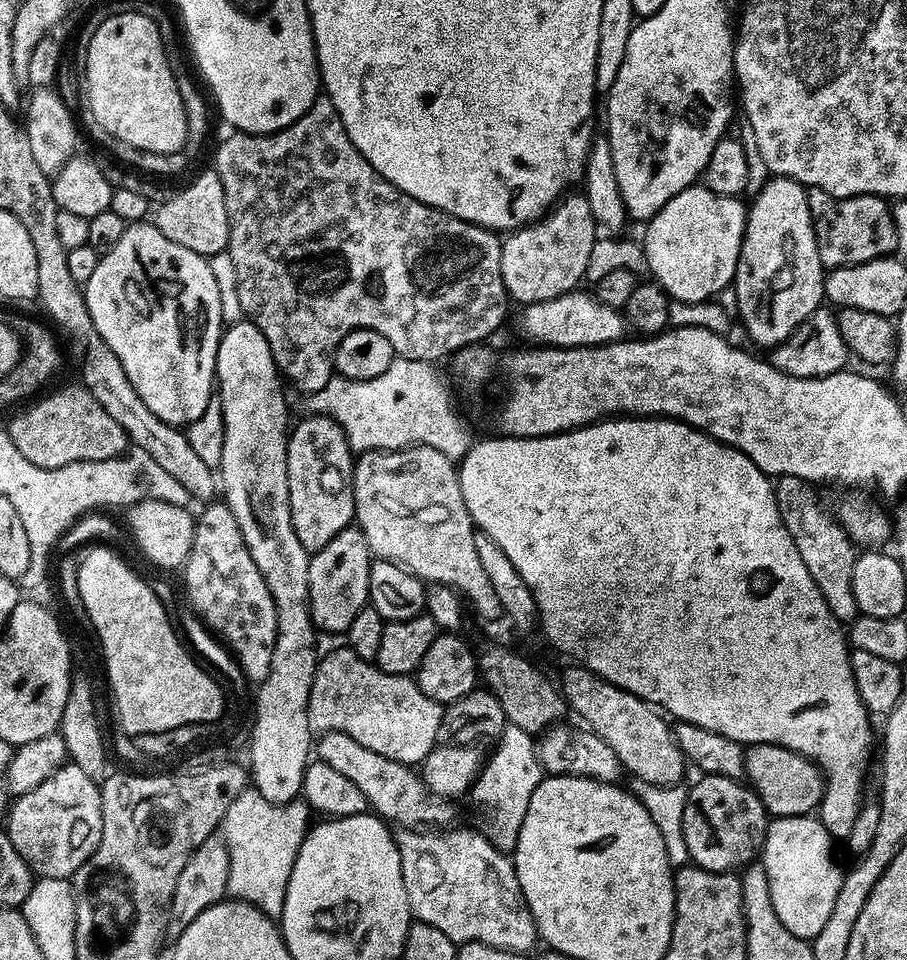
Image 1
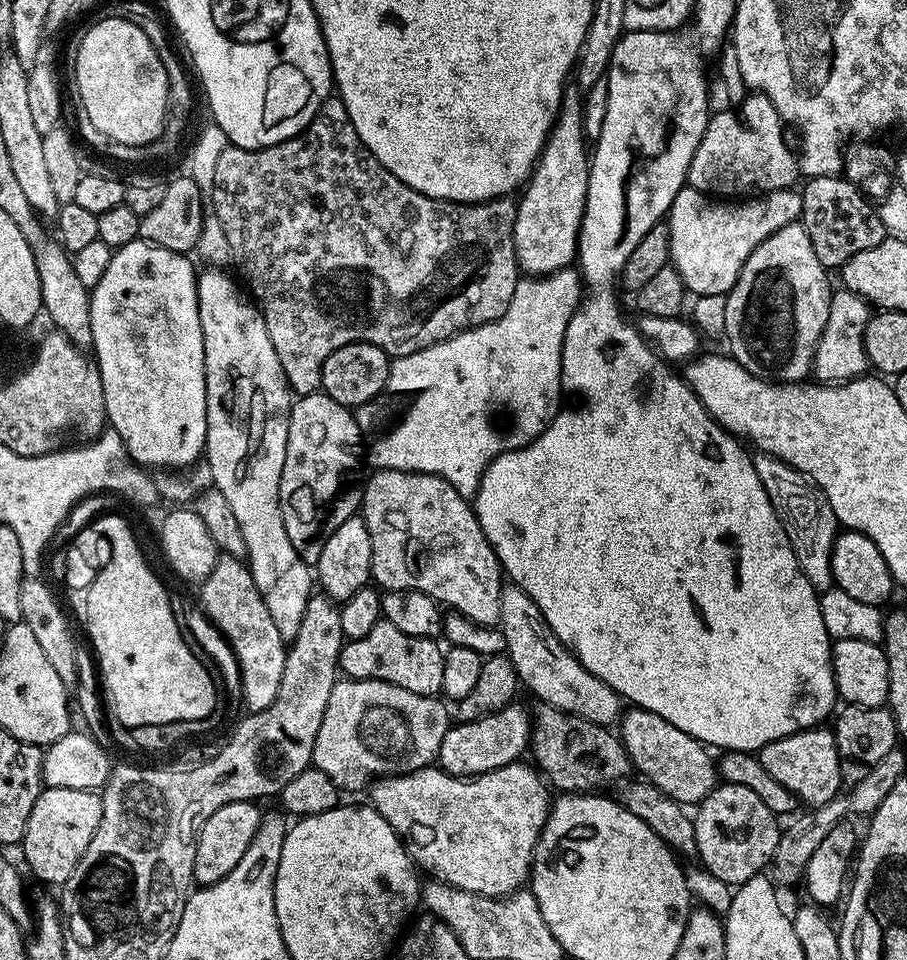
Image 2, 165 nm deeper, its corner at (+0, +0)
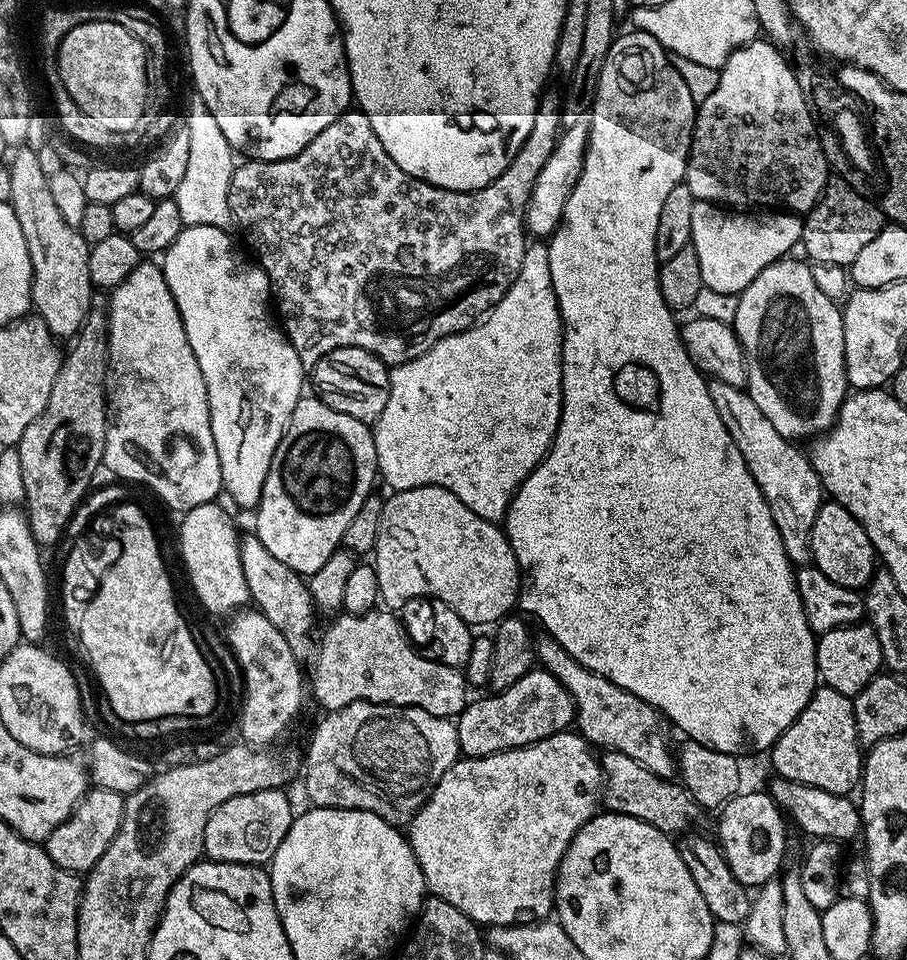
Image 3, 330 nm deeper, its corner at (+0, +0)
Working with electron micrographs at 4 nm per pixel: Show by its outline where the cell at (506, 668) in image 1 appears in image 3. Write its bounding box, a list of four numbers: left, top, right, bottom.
[602,752,698,834]

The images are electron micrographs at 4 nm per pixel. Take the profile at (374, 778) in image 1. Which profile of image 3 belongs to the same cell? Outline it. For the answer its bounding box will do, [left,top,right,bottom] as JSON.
[406,730,602,926]

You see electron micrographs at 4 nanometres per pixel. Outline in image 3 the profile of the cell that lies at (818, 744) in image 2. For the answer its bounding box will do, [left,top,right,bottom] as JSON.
[770,686,862,796]

